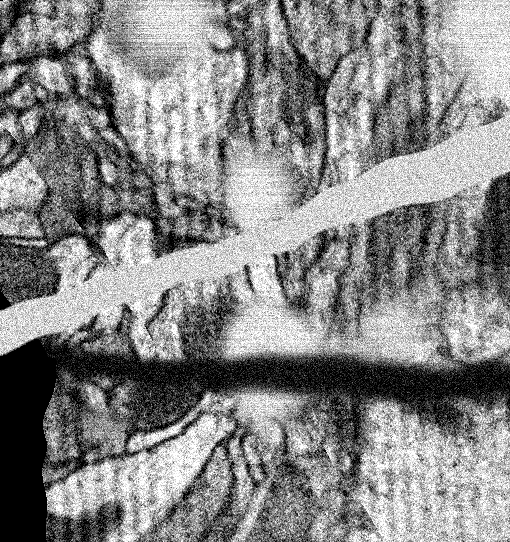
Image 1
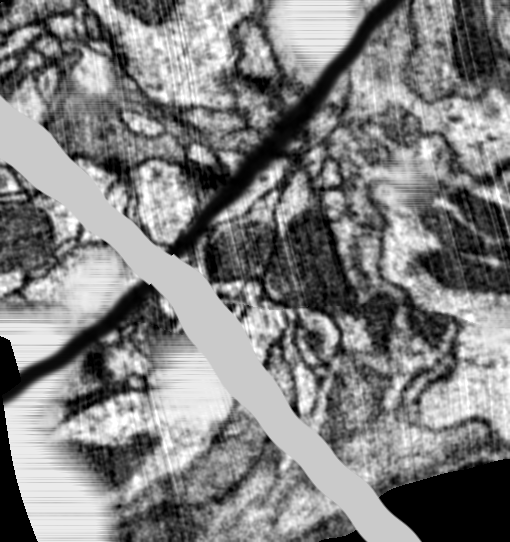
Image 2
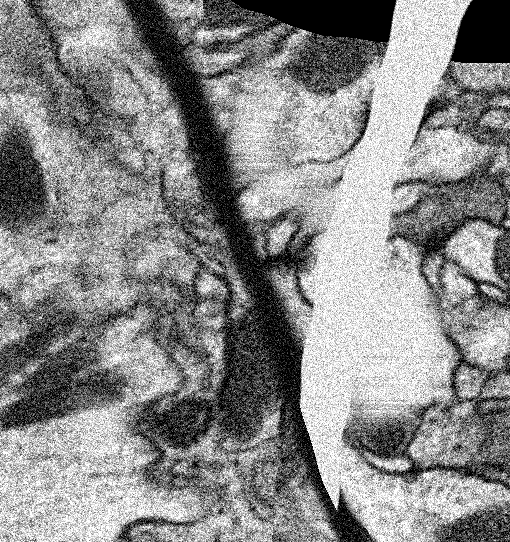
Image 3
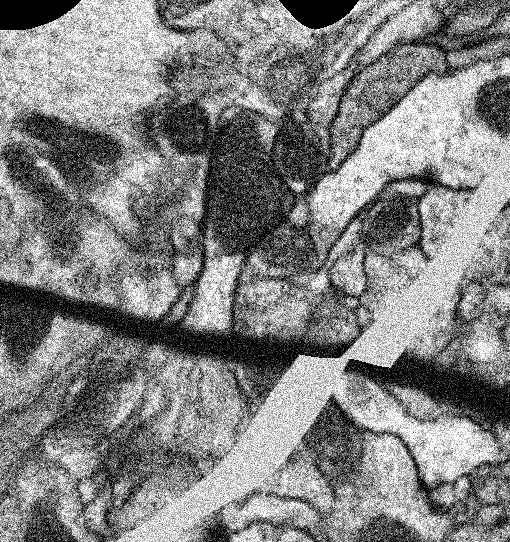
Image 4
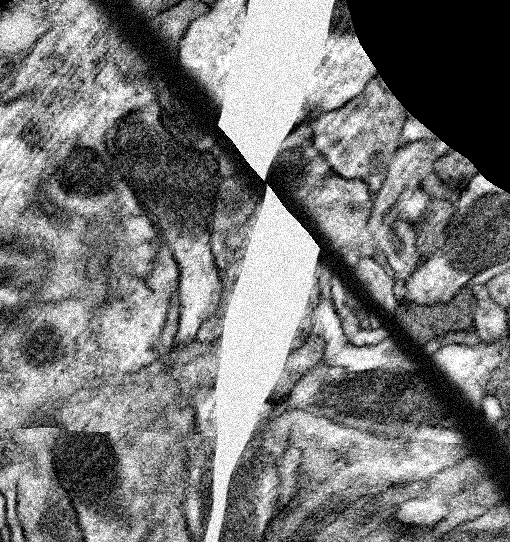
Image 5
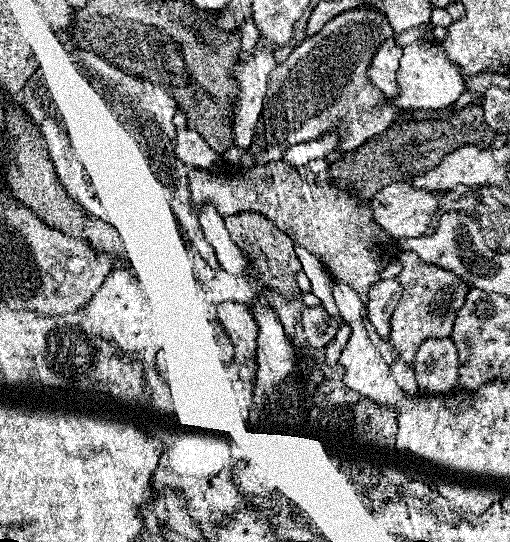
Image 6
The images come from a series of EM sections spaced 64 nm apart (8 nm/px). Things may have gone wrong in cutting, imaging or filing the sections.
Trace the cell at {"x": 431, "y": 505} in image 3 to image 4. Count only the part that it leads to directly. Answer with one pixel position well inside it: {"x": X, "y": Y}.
{"x": 473, "y": 127}

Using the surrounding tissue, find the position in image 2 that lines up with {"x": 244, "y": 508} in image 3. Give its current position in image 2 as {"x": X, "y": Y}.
{"x": 386, "y": 426}

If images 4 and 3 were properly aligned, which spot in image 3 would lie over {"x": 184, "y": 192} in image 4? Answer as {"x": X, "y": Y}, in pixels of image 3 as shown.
{"x": 201, "y": 360}

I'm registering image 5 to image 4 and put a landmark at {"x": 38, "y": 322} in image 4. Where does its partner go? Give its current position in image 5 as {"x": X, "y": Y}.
{"x": 108, "y": 474}

